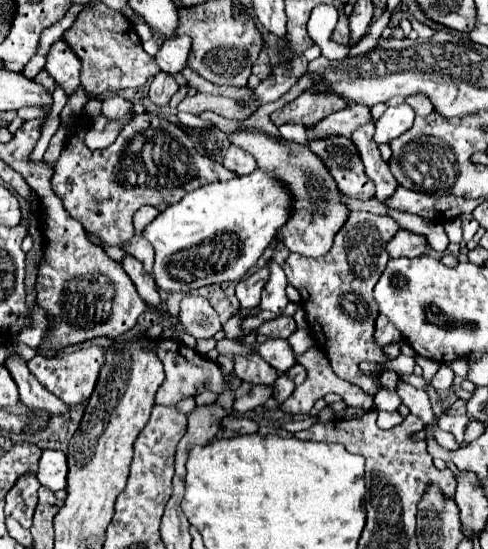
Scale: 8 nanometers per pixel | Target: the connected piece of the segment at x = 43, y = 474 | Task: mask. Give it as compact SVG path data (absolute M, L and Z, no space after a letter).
M44 450L40 458L40 470L38 470L38 482L52 492L66 488L68 478L68 460L66 454L60 450Z

